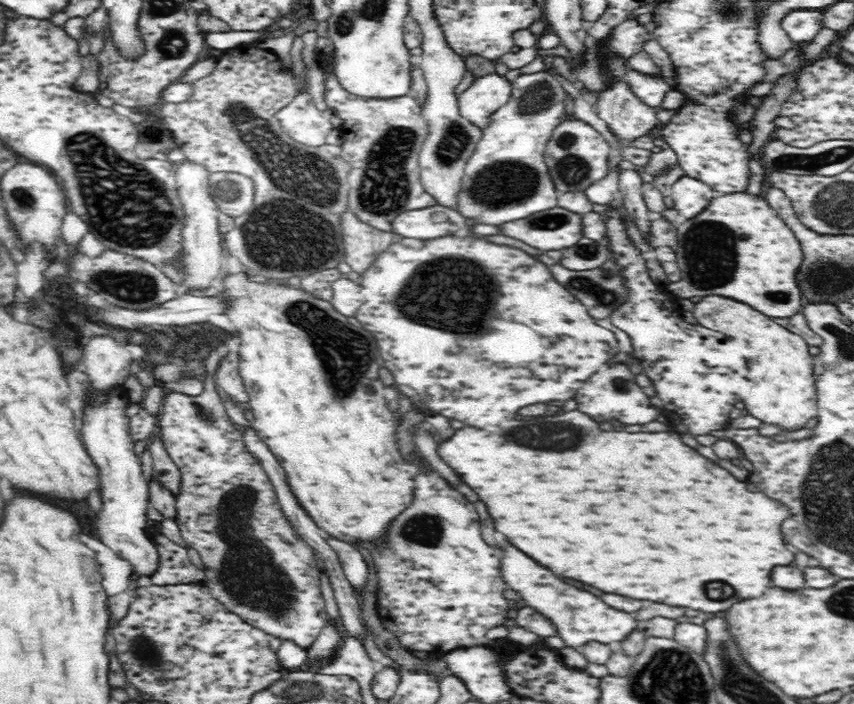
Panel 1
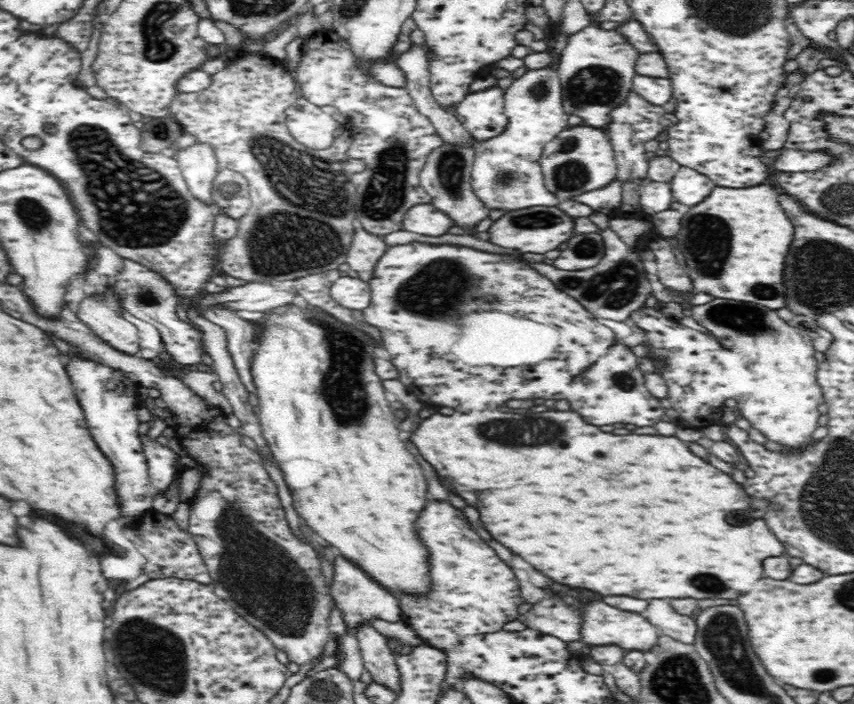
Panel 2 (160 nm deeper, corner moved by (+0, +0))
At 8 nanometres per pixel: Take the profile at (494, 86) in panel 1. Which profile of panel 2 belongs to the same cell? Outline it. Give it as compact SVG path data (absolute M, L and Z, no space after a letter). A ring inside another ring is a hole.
M500 85L468 93L456 104L457 119L479 141L500 134L507 123L503 113L505 94Z

